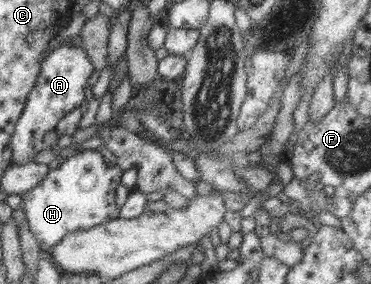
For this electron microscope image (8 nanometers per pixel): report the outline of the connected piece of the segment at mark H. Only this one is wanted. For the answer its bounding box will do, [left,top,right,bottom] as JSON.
[21,151,125,252]

